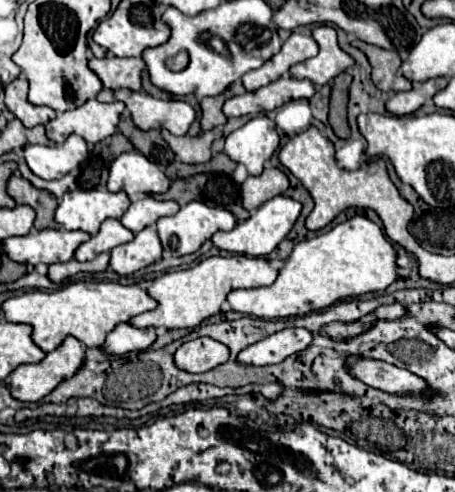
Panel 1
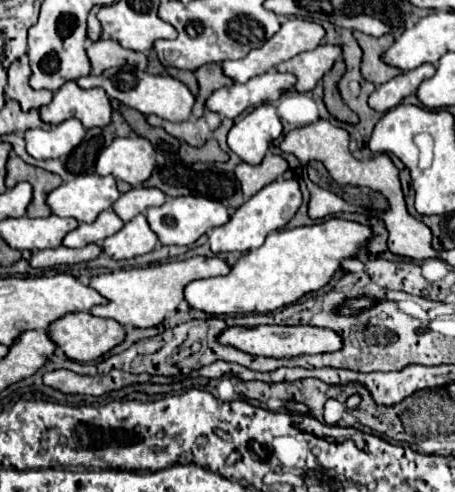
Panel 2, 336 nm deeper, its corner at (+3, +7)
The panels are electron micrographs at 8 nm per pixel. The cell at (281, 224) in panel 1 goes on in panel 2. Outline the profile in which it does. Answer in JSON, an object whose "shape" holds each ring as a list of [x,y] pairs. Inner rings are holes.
{"shape":[[[277,178],[275,182],[261,188],[255,196],[251,196],[251,200],[247,200],[243,206],[239,206],[227,224],[217,226],[209,232],[209,246],[213,254],[249,252],[249,250],[259,248],[265,242],[269,232],[283,228],[295,216],[301,202],[303,202],[303,196],[299,190],[299,182],[295,178],[291,180]]]}

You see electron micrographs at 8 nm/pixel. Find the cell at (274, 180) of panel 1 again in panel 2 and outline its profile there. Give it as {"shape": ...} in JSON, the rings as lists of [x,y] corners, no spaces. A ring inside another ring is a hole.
{"shape":[[[267,154],[263,158],[261,164],[257,166],[251,166],[251,164],[245,164],[241,162],[237,168],[235,168],[235,176],[237,180],[241,182],[241,190],[243,190],[243,198],[249,200],[251,196],[255,196],[263,186],[271,184],[273,180],[277,180],[279,176],[285,174],[287,170],[287,162],[277,156],[277,154]]]}

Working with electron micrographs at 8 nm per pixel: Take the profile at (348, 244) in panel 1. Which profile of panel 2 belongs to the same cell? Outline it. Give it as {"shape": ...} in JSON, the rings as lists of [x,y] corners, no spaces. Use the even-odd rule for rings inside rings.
{"shape":[[[329,218],[321,224],[303,228],[271,232],[261,248],[239,256],[229,274],[189,282],[185,286],[185,302],[195,310],[217,316],[273,312],[297,302],[307,292],[323,288],[341,268],[341,260],[355,256],[369,238],[369,226],[341,218]]]}

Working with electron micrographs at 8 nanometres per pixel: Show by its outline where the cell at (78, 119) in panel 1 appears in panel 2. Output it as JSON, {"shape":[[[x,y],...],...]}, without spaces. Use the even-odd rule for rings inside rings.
{"shape":[[[65,82],[53,100],[41,108],[41,120],[61,124],[67,118],[79,118],[85,128],[107,126],[111,122],[111,104],[103,88],[83,90],[75,82]]]}

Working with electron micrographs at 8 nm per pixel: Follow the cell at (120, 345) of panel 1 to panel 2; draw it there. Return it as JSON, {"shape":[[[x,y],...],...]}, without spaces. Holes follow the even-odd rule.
{"shape":[[[89,312],[65,314],[63,318],[55,320],[47,328],[47,334],[67,358],[77,360],[77,362],[93,362],[93,360],[101,358],[105,352],[109,352],[113,346],[117,346],[125,340],[125,332],[119,322],[109,320],[109,318],[97,318],[97,316],[91,316]]]}

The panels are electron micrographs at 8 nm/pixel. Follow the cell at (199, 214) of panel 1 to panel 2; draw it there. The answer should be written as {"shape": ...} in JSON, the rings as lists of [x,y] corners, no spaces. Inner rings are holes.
{"shape":[[[183,196],[183,198],[169,198],[163,206],[159,208],[149,208],[147,210],[147,222],[151,226],[151,230],[159,236],[161,244],[171,246],[189,246],[193,244],[199,236],[203,236],[207,230],[223,226],[229,220],[229,212],[227,208],[217,202],[217,200],[209,200],[203,196]]]}

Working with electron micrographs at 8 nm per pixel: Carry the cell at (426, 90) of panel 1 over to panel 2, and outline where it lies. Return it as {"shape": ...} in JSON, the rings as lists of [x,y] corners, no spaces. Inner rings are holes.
{"shape":[[[423,64],[415,70],[409,70],[409,72],[403,72],[395,78],[391,78],[389,82],[377,86],[373,90],[373,94],[369,96],[369,106],[377,112],[387,112],[395,106],[401,104],[401,100],[409,94],[413,94],[419,84],[427,78],[431,78],[435,74],[435,66],[433,64]]]}

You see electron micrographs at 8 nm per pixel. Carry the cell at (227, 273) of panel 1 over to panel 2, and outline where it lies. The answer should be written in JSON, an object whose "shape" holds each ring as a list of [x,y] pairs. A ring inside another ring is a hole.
{"shape":[[[193,256],[187,260],[173,260],[163,264],[153,264],[147,268],[131,268],[131,270],[119,270],[119,272],[107,272],[97,274],[89,280],[89,286],[95,288],[101,296],[107,298],[107,304],[93,306],[89,312],[93,316],[101,318],[113,318],[115,322],[123,326],[135,326],[135,328],[149,328],[163,322],[167,312],[177,310],[179,302],[183,302],[183,288],[201,278],[213,278],[223,276],[231,268],[225,264],[219,256]]]}

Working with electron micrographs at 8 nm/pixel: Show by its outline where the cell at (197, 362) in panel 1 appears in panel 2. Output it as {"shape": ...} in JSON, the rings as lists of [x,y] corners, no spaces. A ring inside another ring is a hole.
{"shape":[[[233,326],[227,328],[219,336],[221,344],[231,344],[243,352],[255,354],[255,356],[271,356],[271,358],[293,358],[299,354],[319,354],[319,352],[335,352],[343,346],[341,338],[327,328],[315,328],[315,326],[255,326],[255,328],[243,328]]]}

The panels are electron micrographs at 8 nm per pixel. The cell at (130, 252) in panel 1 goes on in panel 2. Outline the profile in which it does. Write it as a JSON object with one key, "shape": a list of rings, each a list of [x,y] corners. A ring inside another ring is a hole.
{"shape":[[[137,214],[129,220],[117,234],[109,236],[103,242],[103,252],[113,260],[127,260],[151,252],[157,246],[159,238],[149,228],[149,222],[143,214]]]}

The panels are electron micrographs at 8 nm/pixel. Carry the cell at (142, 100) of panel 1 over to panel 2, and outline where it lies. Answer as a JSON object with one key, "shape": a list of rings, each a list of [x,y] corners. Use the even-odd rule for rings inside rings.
{"shape":[[[125,66],[125,68],[109,68],[105,70],[103,74],[99,76],[83,76],[83,78],[77,78],[77,84],[81,88],[93,88],[93,86],[99,86],[107,92],[109,98],[117,98],[119,102],[139,110],[141,114],[149,116],[149,114],[155,114],[163,120],[171,120],[171,122],[181,122],[181,120],[187,120],[191,116],[191,106],[193,106],[193,94],[189,92],[189,88],[171,78],[171,76],[155,76],[155,74],[149,74],[149,72],[143,72],[143,70],[137,70],[133,66]]]}

